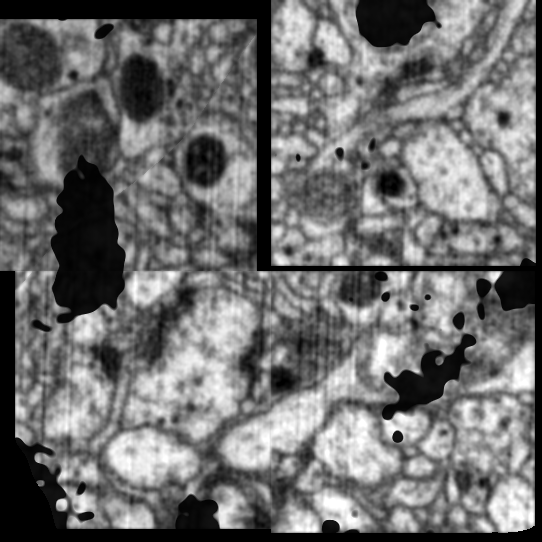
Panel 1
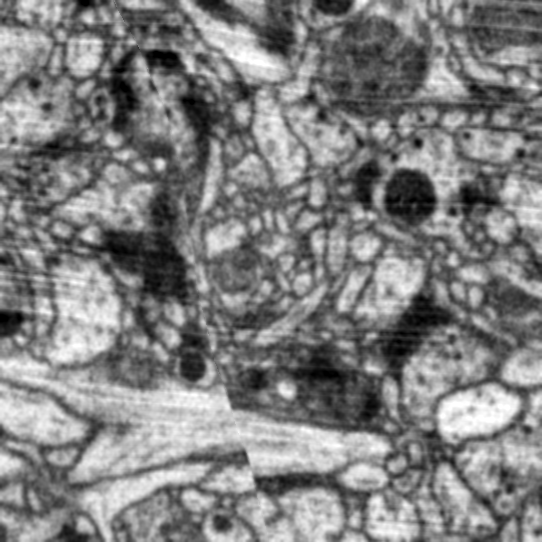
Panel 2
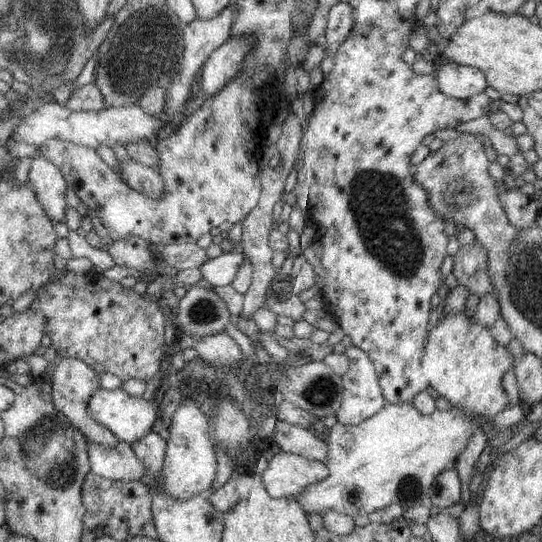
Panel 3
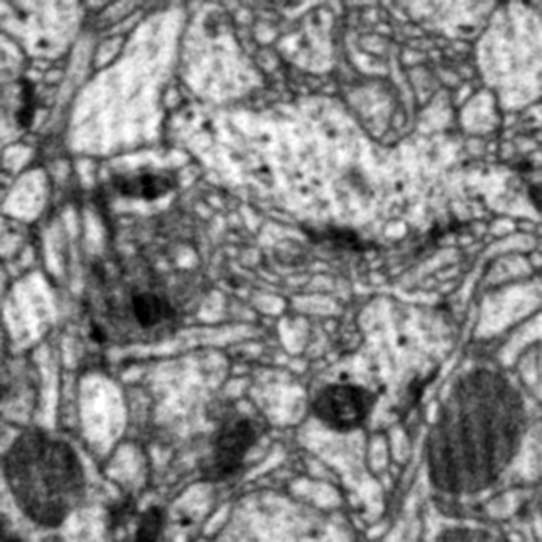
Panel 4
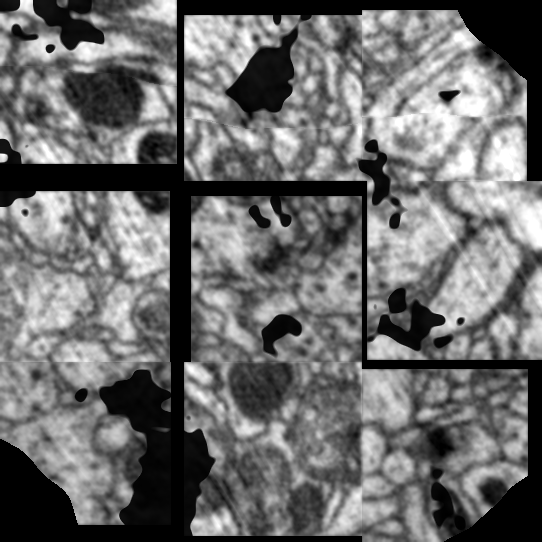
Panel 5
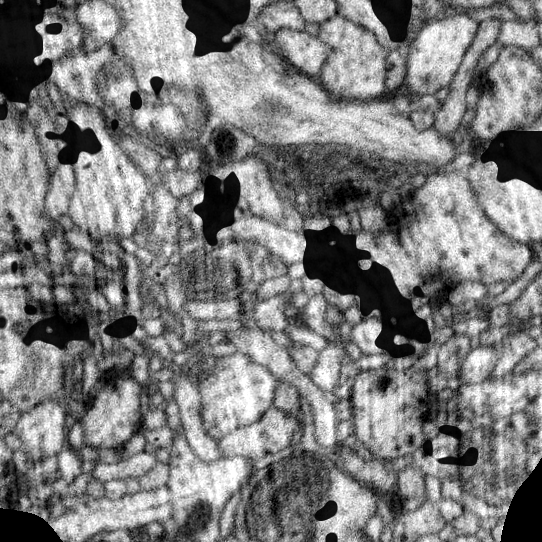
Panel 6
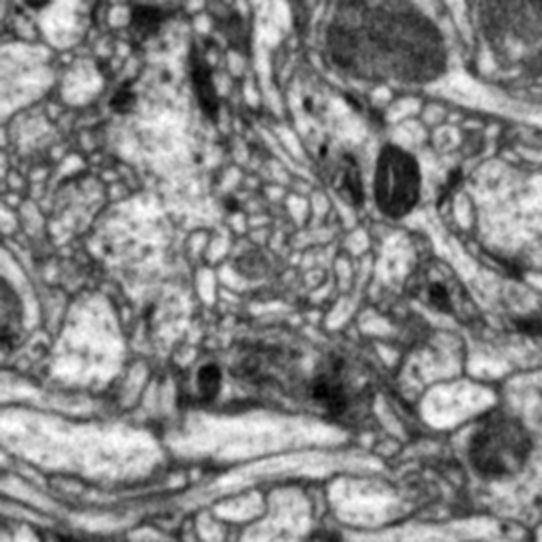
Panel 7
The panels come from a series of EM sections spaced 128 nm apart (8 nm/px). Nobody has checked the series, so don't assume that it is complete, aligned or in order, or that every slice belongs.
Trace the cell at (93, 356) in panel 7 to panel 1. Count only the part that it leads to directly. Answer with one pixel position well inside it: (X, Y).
(449, 181)

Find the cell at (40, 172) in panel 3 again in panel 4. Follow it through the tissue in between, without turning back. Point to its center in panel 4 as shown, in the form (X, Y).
(324, 497)

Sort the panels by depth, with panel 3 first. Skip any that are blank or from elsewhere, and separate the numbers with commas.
3, 4, 7, 2, 6, 1, 5

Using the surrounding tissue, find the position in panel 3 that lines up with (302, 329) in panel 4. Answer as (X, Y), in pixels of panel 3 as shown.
(220, 265)

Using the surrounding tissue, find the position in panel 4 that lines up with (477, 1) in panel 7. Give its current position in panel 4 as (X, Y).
(503, 533)

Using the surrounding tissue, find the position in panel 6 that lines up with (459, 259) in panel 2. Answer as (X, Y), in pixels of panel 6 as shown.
(449, 335)

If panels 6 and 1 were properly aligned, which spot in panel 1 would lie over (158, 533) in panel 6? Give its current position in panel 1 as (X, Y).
(152, 37)

